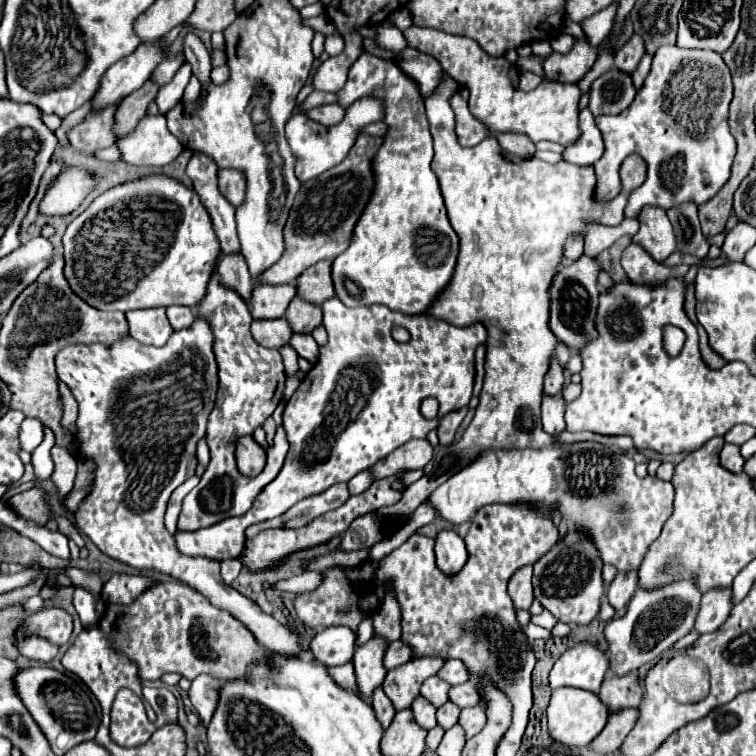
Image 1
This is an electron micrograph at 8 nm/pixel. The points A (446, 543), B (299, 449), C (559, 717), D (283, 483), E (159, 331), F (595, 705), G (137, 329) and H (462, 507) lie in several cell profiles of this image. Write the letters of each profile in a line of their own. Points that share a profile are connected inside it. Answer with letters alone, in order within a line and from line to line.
A
B D
C F
E G
H

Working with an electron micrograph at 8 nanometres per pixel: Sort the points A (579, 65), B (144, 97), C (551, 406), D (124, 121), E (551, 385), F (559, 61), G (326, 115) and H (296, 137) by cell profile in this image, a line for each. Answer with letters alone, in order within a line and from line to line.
A F
B D
C
E
G
H

